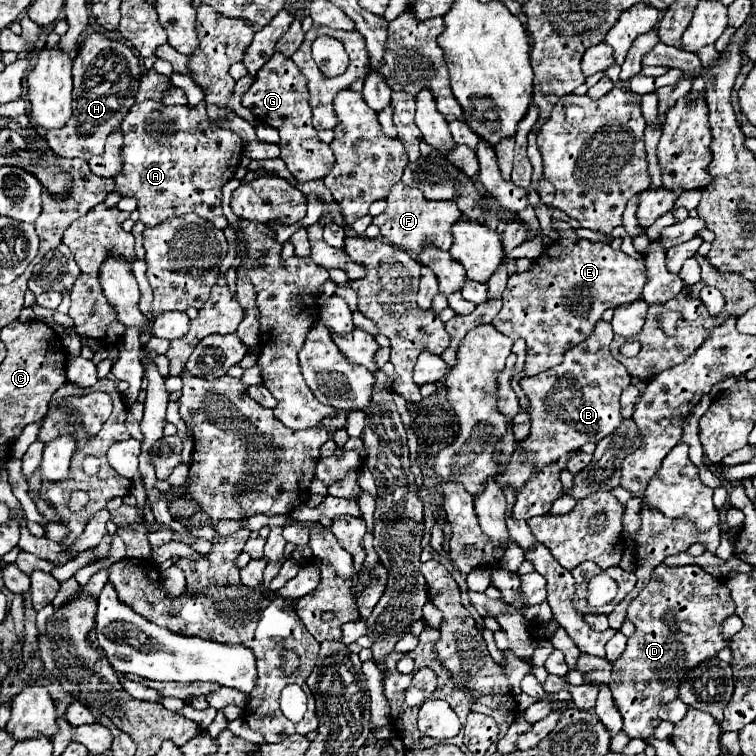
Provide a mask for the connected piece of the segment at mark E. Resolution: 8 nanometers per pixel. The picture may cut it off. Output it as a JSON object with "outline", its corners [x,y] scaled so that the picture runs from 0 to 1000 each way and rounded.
{"outline":[[[735,288],[730,302],[741,315],[720,328],[701,357],[672,368],[664,410],[651,423],[651,431],[667,444],[696,450],[696,489],[688,503],[741,481],[746,466],[780,447],[799,410],[841,399],[854,376],[852,347],[828,339],[823,331],[810,331],[807,323],[765,315],[749,294]]]}

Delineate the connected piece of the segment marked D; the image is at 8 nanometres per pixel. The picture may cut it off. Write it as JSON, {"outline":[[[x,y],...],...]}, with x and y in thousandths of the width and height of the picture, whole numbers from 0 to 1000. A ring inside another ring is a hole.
{"outline":[[[868,749],[854,778],[831,802],[831,820],[841,833],[831,844],[825,865],[810,878],[807,913],[825,950],[825,968],[833,976],[865,971],[865,963],[873,958],[873,934],[897,918],[897,889],[907,889],[944,870],[950,860],[963,854],[955,844],[952,825],[971,812],[971,804],[960,772],[926,749]]]}

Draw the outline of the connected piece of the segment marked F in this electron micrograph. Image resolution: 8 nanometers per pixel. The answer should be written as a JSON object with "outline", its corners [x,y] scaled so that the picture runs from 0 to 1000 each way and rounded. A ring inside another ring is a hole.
{"outline":[[[526,241],[516,251],[511,267],[513,267],[511,278],[495,288],[495,296],[503,302],[508,320],[529,331],[542,331],[545,336],[553,336],[566,320],[579,325],[582,331],[595,331],[598,325],[595,302],[611,288],[603,267],[569,267],[556,257],[556,251],[542,249],[532,241]]]}

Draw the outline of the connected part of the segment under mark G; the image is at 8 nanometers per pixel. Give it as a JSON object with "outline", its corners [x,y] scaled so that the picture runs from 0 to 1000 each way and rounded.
{"outline":[[[362,71],[339,98],[336,111],[320,127],[320,140],[328,143],[347,164],[360,167],[370,177],[370,209],[394,241],[429,235],[442,220],[442,204],[434,190],[423,188],[419,172],[413,167],[413,146],[407,138],[407,106],[389,87],[389,82],[373,71]]]}

